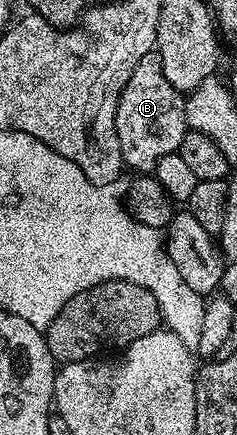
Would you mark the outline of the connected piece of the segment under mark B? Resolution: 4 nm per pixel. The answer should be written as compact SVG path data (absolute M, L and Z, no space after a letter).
M154 49L135 64L131 80L123 88L117 105L115 128L119 136L121 160L133 172L156 171L163 156L175 154L185 131L185 98L171 86L163 72L163 60Z

